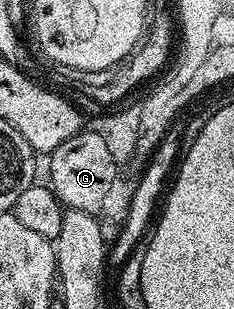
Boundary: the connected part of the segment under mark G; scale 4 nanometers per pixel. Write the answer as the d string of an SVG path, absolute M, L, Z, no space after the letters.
M90 128L82 129L80 134L71 136L71 140L63 140L59 148L48 155L48 185L62 207L79 212L87 212L94 216L100 215L105 209L107 192L110 191L116 174L115 163L111 160L110 149L101 134Z

